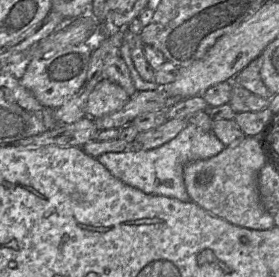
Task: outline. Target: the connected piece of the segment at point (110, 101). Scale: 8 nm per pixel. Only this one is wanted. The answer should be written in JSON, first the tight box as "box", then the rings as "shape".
{"box":[86,79,128,119],"shape":[[[102,79],[87,99],[86,116],[95,119],[110,114],[123,107],[128,99],[128,94],[121,86],[108,79]]]}

